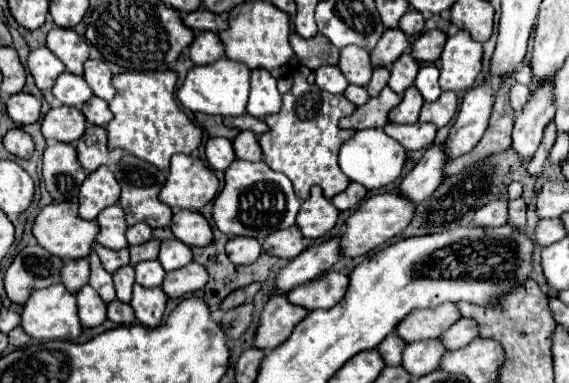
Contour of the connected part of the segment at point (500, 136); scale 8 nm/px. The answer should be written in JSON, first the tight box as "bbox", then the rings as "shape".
{"bbox":[446,76,516,176],"shape":[[[506,76],[500,80],[498,88],[496,88],[496,94],[494,94],[494,110],[492,110],[492,118],[490,118],[490,126],[488,130],[484,132],[482,140],[478,142],[478,146],[460,156],[460,158],[454,158],[448,166],[446,166],[446,176],[450,174],[456,174],[460,172],[462,168],[490,156],[490,154],[496,154],[496,152],[502,152],[506,150],[512,142],[510,142],[510,134],[512,134],[512,126],[514,126],[514,110],[508,102],[508,92],[510,88],[516,84],[514,76]]]}

